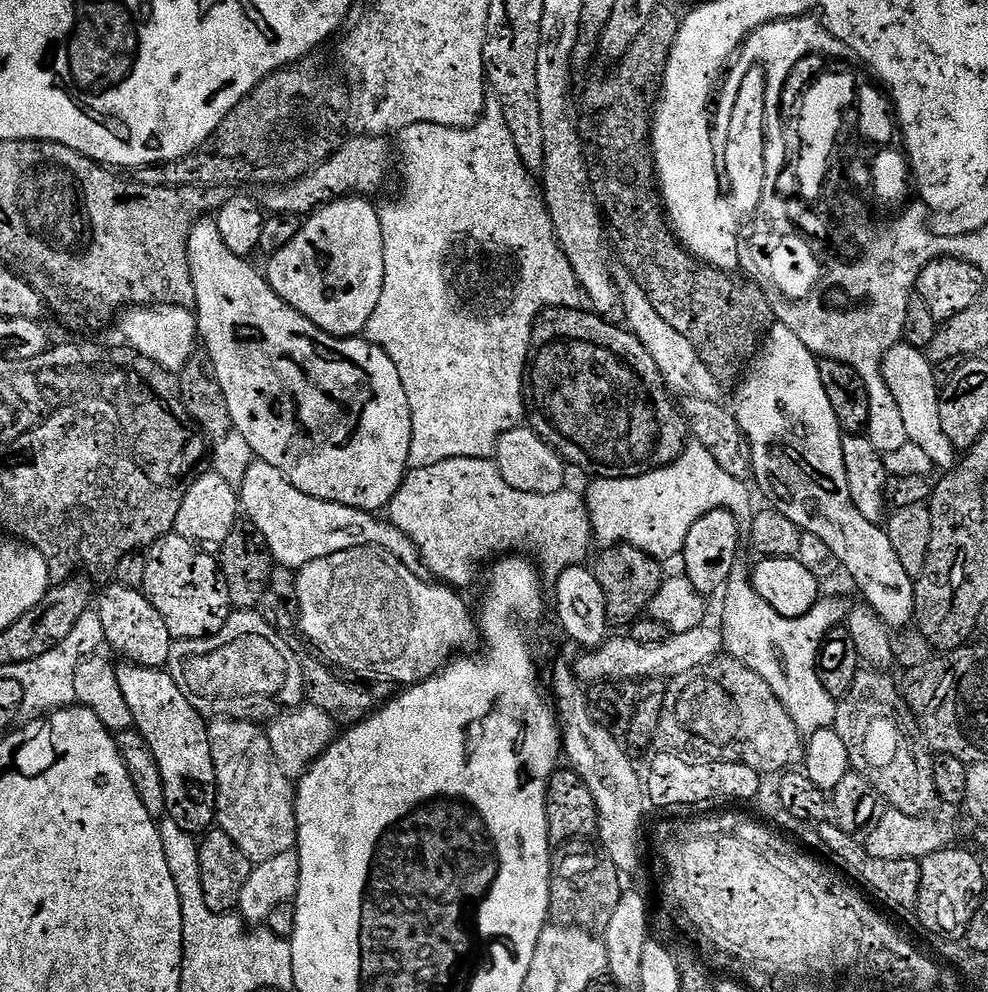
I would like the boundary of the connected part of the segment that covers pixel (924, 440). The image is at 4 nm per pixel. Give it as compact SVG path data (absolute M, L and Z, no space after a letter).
M901 342L888 351L882 366L882 374L885 382L890 388L890 393L894 394L894 399L898 402L899 413L902 414L903 423L906 426L908 435L907 443L919 446L930 458L932 465L940 464L940 452L953 451L950 438L942 430L942 418L940 417L940 393L941 389L936 388L936 376L934 365L929 362L925 353L918 348Z

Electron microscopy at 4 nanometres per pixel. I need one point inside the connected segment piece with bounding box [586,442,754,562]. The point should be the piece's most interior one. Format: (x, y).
(653, 512)

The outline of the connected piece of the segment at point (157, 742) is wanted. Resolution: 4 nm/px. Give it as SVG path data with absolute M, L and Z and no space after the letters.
M124 662L117 667L117 676L122 694L128 703L128 708L132 711L135 729L148 742L161 770L169 817L178 824L184 824L184 822L188 824L190 820L192 824L200 826L200 822L208 818L210 806L214 806L210 800L212 798L212 777L215 776L214 768L210 768L212 760L208 760L211 750L196 750L196 742L209 742L207 719L189 704L169 671L138 667Z

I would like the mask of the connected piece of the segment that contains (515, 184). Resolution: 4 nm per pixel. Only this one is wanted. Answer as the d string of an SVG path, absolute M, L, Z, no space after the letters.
M494 98L489 99L489 104L484 108L484 117L473 128L471 126L447 128L446 126L438 126L437 124L415 124L401 130L398 134L398 140L400 140L400 180L404 183L404 197L397 204L388 204L385 208L381 207L379 209L382 242L384 243L384 285L382 286L382 298L378 298L378 306L368 323L366 339L369 344L377 344L379 348L386 350L386 354L390 354L390 362L394 362L394 366L398 366L398 375L402 378L402 387L406 389L406 398L410 402L410 414L412 415L412 441L410 442L409 465L412 468L425 468L426 466L434 466L438 462L446 462L450 458L478 458L479 460L487 460L495 457L496 444L500 441L500 438L505 436L507 432L521 427L526 420L524 385L526 383L528 358L530 355L530 344L528 343L529 325L537 324L545 312L554 308L583 309L586 304L585 293L556 238L556 234L553 232L551 218L548 215L548 209L545 207L545 198L538 187L537 181L536 184L532 181L535 180L533 173L529 172L528 167L522 162L522 158L518 154L518 146L514 146L514 134L510 134L510 126L506 122L506 114L502 114L502 106L497 100Z

